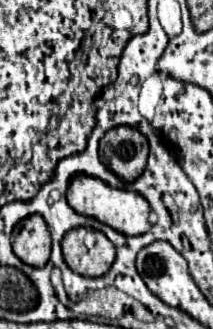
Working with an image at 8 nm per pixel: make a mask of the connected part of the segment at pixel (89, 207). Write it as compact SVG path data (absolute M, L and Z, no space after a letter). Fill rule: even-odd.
M76 176L66 192L68 204L84 216L92 216L98 222L112 226L116 232L124 234L124 236L140 236L146 234L150 230L150 222L148 222L148 214L150 214L150 206L148 202L136 194L136 192L124 192L124 190L116 190L110 188L108 184L104 184L98 178L92 176Z

